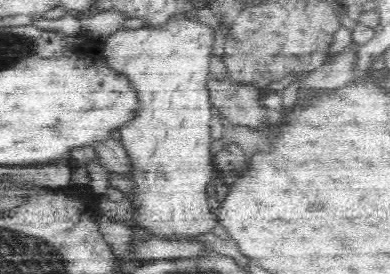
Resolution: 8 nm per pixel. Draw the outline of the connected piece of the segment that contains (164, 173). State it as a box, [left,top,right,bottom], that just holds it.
[103,19,217,241]

